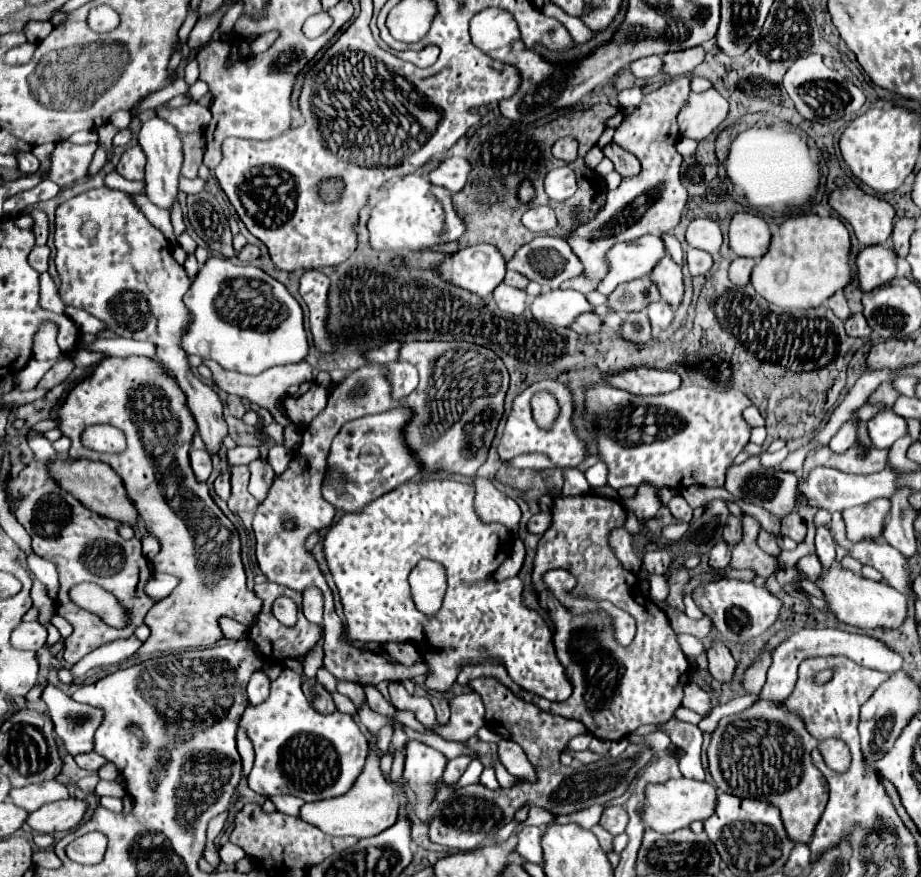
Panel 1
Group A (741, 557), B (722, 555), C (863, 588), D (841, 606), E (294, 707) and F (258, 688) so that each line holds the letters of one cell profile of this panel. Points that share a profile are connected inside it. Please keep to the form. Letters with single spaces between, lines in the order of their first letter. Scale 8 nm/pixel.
A
B
C D
E
F

